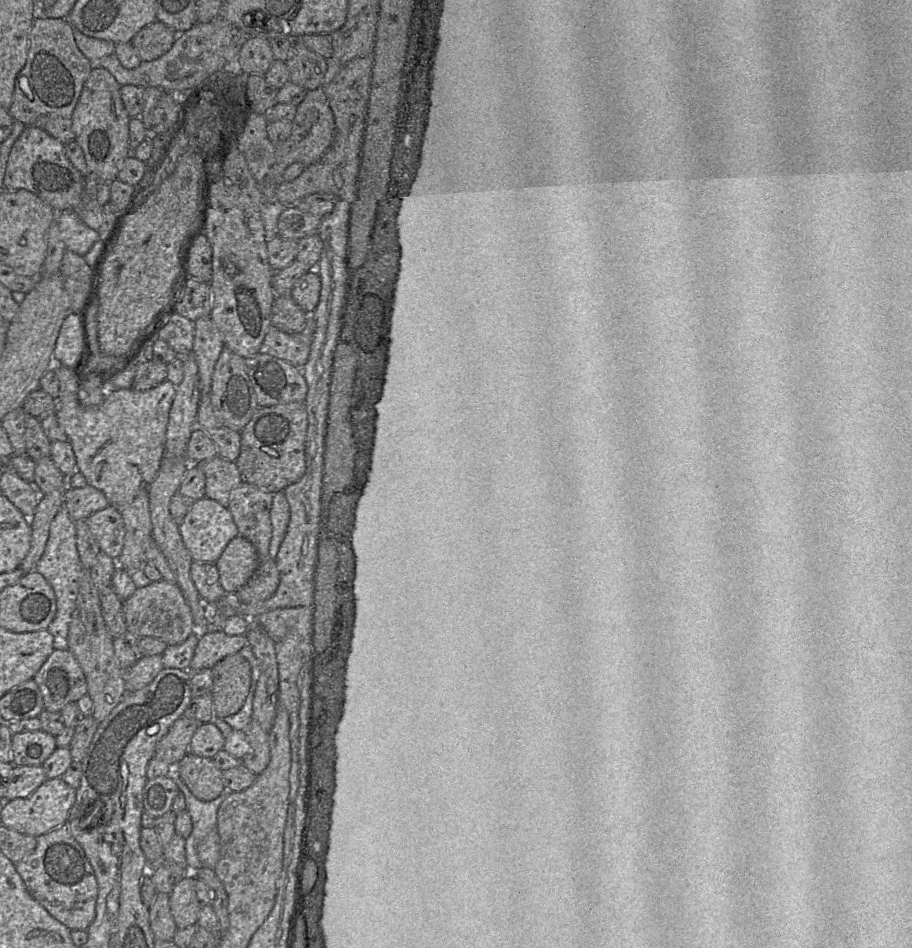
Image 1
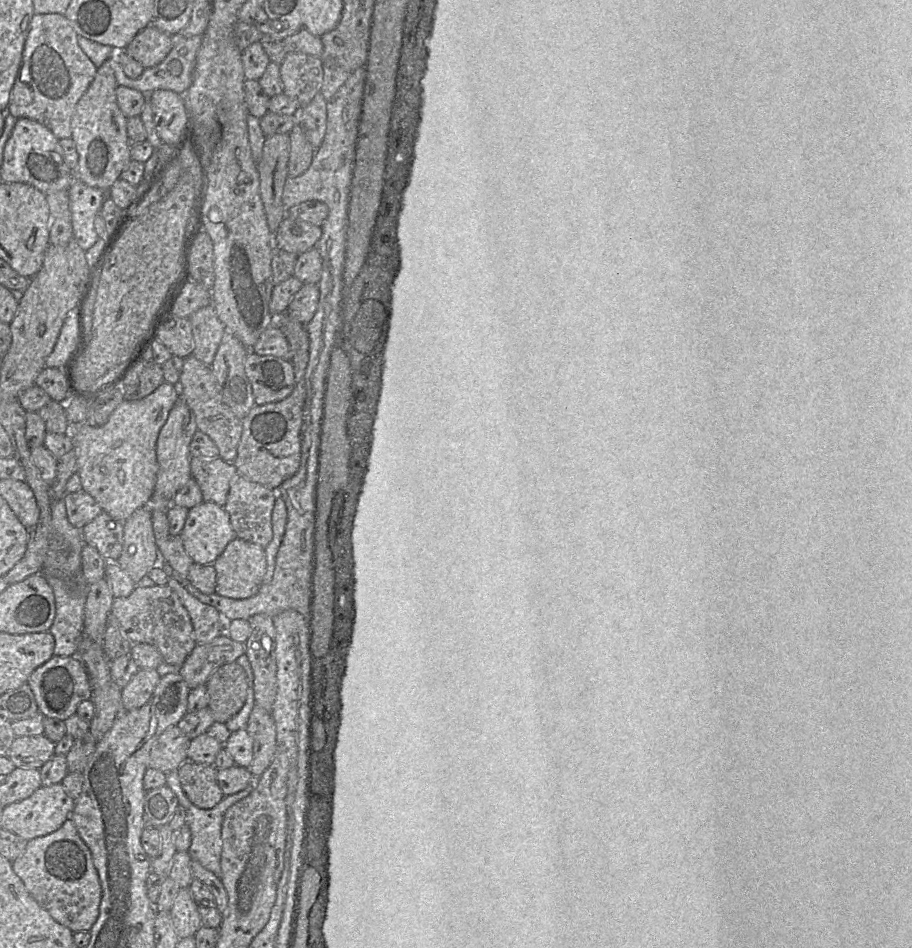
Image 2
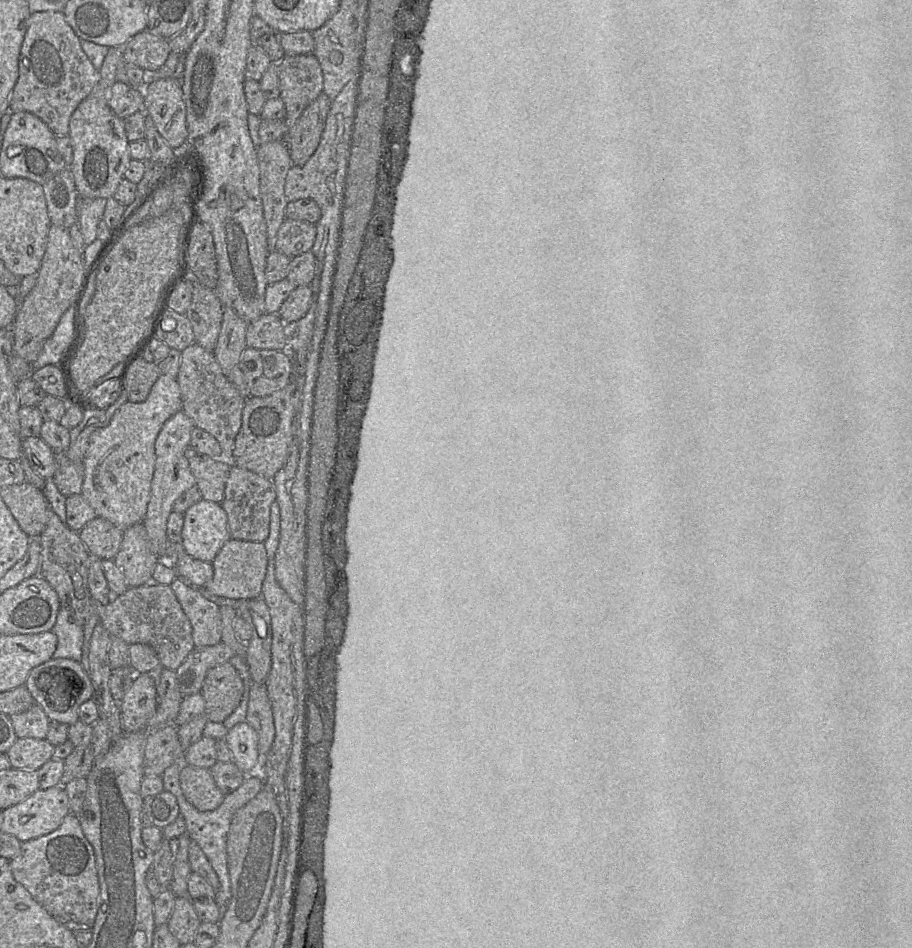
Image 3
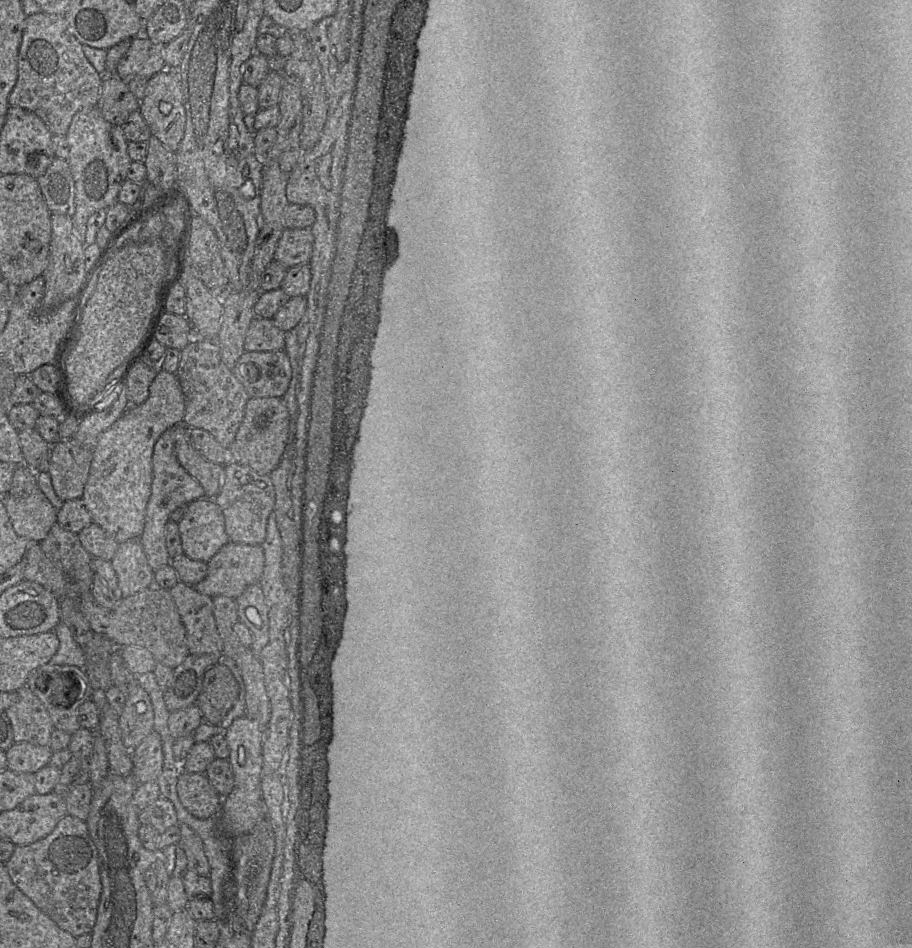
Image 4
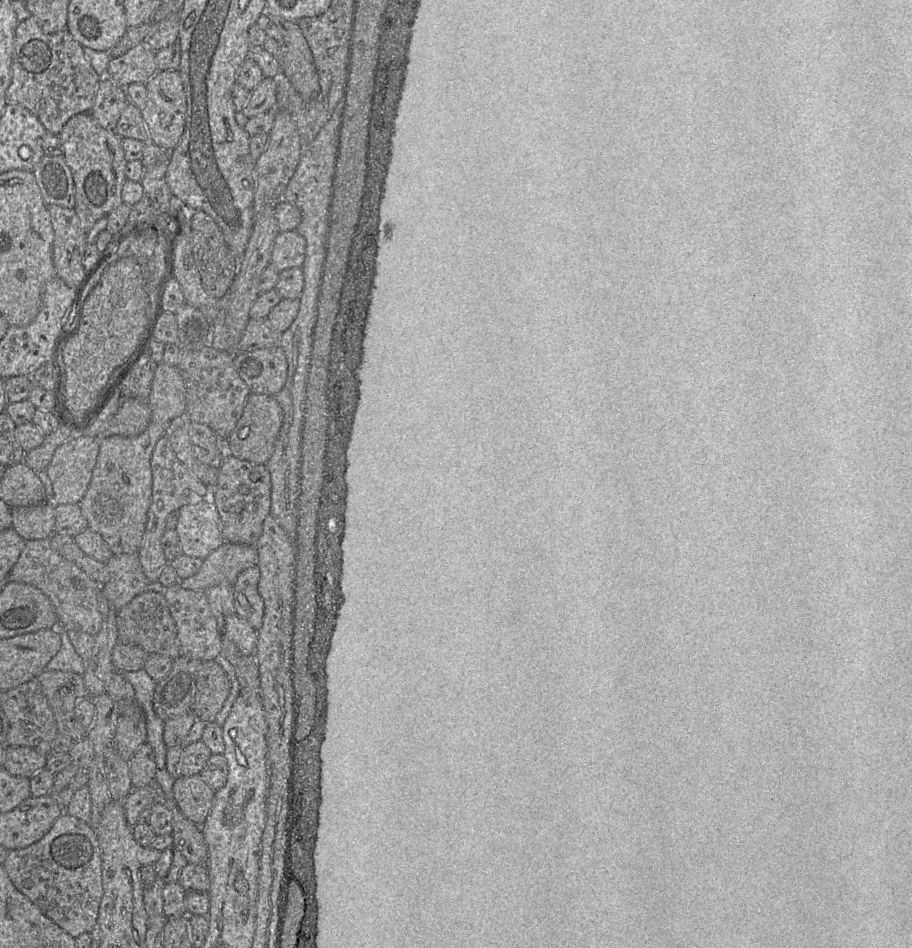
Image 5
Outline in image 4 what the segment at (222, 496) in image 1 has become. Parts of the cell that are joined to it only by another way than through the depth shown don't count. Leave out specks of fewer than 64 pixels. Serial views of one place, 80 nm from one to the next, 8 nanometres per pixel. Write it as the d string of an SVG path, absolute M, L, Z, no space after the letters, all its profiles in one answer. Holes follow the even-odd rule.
M184 424L175 427L175 444L174 451L181 466L194 477L203 487L205 492L204 498L214 499L219 493L224 476L224 465L217 464L206 460L193 446L190 436L190 428Z

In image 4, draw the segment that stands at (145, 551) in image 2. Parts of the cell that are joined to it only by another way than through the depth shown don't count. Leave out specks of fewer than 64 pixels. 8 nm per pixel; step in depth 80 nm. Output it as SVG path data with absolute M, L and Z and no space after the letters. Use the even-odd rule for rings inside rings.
M140 537L121 543L111 564L117 574L120 598L148 589L153 581L155 571L148 563Z

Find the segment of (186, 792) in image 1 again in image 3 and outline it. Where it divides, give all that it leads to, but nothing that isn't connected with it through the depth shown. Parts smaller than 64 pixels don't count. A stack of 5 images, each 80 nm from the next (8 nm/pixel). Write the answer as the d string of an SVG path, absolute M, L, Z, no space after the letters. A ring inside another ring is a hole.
M177 762L168 767L162 774L164 790L173 794L178 802L180 815L183 816L186 823L186 833L203 851L208 859L212 869L216 873L219 881L219 887L216 890L215 901L220 910L220 917L225 913L229 906L231 898L230 877L227 866L226 842L231 821L235 813L253 799L263 788L264 781L259 773L247 775L242 785L231 794L227 794L222 804L213 811L201 812L191 805L185 798L180 786L180 770L184 763Z

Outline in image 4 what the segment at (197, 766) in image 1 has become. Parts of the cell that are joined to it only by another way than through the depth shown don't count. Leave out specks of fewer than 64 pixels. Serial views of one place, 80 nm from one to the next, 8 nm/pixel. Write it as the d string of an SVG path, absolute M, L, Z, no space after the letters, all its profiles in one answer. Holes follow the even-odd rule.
M182 772L177 782L177 794L182 805L199 819L219 814L223 797L211 785L205 773Z

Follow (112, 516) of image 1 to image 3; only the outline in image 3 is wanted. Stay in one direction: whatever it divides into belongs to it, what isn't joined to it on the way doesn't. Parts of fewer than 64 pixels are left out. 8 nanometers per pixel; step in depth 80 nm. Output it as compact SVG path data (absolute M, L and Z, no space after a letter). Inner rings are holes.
M96 517L78 534L92 557L114 560L120 550L124 530L105 518Z

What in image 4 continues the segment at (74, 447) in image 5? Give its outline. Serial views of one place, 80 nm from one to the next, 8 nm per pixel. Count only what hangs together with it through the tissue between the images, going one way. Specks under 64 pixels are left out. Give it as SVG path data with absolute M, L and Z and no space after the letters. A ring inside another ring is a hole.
M74 439L60 440L51 445L48 470L56 495L62 501L81 499L86 485L93 449L83 447Z

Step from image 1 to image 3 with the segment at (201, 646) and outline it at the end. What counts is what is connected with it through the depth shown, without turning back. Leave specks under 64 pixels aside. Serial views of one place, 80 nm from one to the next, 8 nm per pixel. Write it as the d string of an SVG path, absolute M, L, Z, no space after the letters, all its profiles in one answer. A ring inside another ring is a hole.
M225 643L195 647L176 670L178 689L183 697L200 693L210 669L228 662L235 652Z

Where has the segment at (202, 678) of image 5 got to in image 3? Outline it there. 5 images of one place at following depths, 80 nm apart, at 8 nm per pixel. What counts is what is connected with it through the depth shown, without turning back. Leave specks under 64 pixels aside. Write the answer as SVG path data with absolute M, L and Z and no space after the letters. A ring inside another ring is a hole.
M223 662L210 669L201 694L208 721L223 723L238 707L244 694L244 682L237 669Z

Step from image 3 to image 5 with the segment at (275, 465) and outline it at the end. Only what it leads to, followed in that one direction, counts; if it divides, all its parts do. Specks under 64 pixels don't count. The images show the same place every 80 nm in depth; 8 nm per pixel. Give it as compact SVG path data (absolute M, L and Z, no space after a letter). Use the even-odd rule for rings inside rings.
M250 393L241 418L224 442L224 449L238 459L253 464L266 464L274 452L282 416L282 409L273 396Z

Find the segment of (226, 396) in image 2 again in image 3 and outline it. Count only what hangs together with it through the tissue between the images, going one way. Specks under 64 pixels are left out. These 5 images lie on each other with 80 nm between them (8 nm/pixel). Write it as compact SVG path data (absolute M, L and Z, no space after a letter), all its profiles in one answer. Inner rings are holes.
M224 308L221 332L214 355L224 375L240 395L251 397L248 384L239 366L242 353L247 348L246 333L249 324L231 308Z

